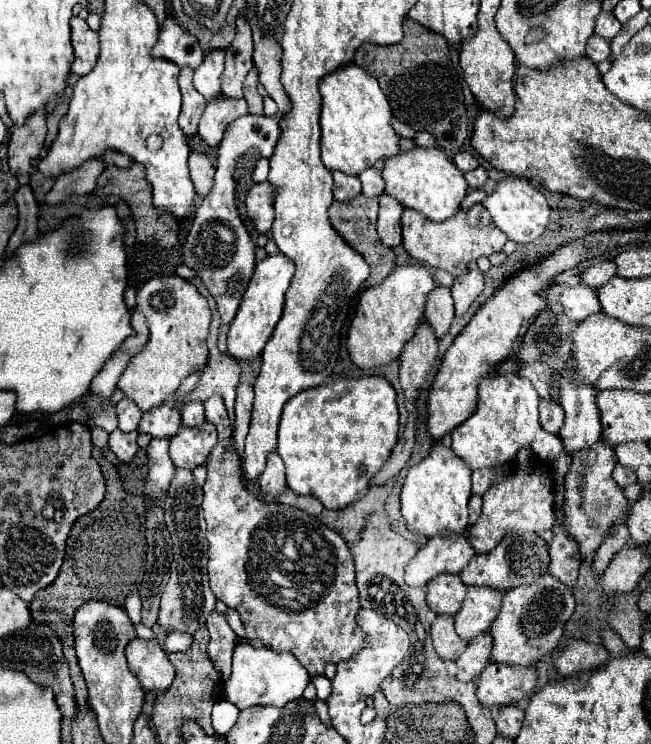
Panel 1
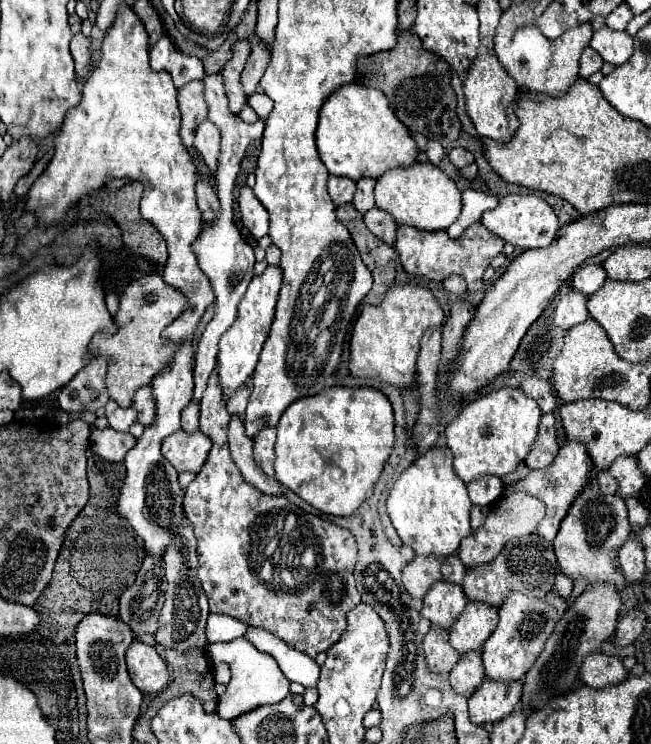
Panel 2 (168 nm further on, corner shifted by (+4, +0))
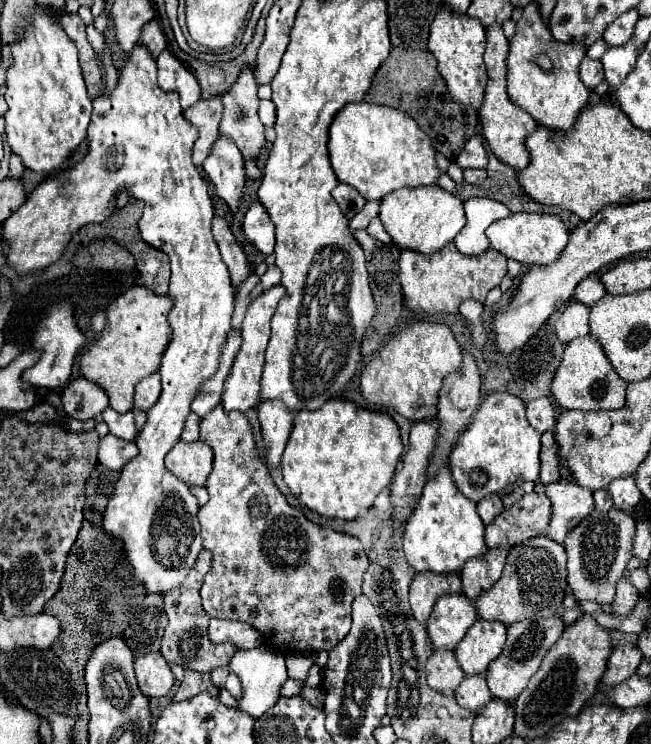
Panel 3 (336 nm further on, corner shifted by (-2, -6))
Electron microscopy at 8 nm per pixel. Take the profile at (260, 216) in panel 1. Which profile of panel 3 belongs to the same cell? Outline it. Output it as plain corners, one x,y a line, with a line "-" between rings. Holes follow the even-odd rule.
254,201
244,217
244,233
246,237
266,255
270,255
274,251
274,227
272,221
268,219
268,213
264,211
260,201

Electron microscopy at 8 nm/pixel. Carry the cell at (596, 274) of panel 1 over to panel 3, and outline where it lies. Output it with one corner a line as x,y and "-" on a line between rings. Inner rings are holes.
590,275
584,281
580,281
574,291
574,299
588,305
588,307
592,307
604,295
606,295
606,287
602,285
602,281
596,275

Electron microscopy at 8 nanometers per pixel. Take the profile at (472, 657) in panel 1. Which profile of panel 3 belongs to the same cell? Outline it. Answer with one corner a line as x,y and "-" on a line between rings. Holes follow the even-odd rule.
486,675
464,677
464,681
460,683
460,687
456,689
454,695
456,695
456,701
470,711
482,709
488,703
488,699
492,699
492,693
488,691

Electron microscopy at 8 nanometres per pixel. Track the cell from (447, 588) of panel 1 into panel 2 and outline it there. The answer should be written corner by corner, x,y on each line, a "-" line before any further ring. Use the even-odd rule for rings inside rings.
438,581
438,585
432,585
424,597
422,615
432,623
432,627
448,629
460,617
466,603
468,599
458,585

